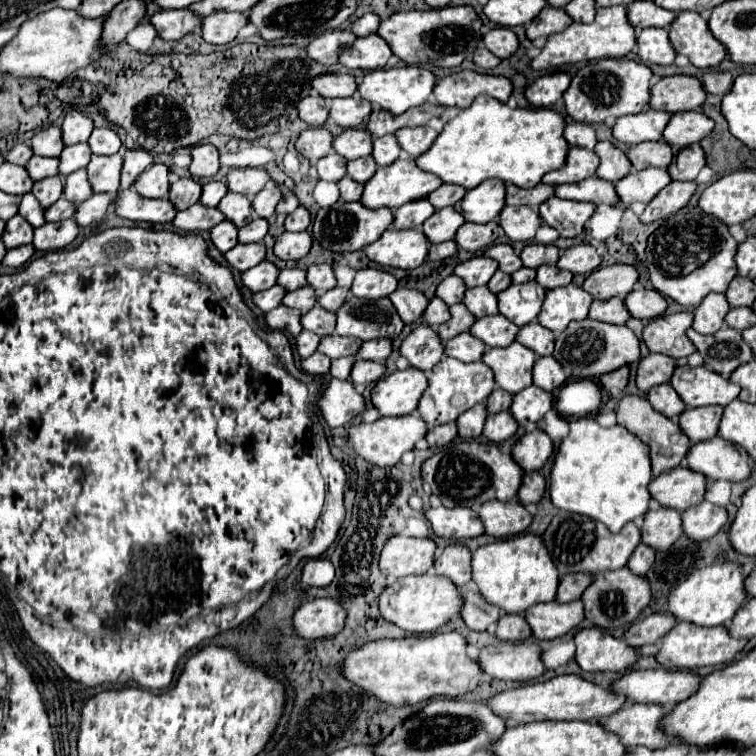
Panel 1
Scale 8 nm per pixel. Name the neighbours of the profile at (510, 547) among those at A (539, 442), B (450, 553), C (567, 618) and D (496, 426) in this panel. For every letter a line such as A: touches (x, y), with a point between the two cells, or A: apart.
A: apart
B: touches (471, 566)
C: touches (539, 603)
D: apart

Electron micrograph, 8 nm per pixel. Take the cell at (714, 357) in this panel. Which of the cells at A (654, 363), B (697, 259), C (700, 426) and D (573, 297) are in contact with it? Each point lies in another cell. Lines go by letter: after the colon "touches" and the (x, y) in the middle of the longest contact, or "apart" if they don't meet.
A: apart
B: apart
C: apart
D: apart

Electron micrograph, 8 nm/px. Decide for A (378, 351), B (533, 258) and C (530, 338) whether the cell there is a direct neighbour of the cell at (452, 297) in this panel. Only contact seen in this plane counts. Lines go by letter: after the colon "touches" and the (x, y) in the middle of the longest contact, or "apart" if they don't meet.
A: apart
B: apart
C: apart

